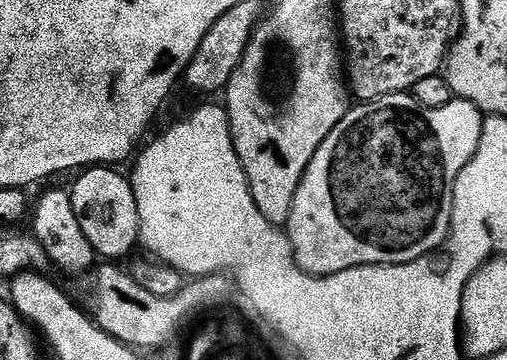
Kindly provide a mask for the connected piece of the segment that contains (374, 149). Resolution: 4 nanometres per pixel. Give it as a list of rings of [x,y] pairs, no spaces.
[[[398,93],[397,95],[385,95],[376,101],[365,101],[348,108],[341,123],[337,123],[337,127],[333,127],[333,131],[329,131],[325,143],[321,143],[321,147],[313,155],[303,176],[303,181],[299,185],[297,195],[293,199],[291,217],[285,226],[285,232],[291,239],[291,251],[295,254],[295,261],[306,273],[311,273],[315,277],[328,277],[358,265],[404,265],[410,261],[416,261],[419,257],[424,257],[427,253],[434,253],[447,238],[453,215],[455,180],[479,149],[485,117],[476,105],[458,99],[453,99],[445,107],[419,109],[418,111],[412,108],[411,104],[410,93]]]

